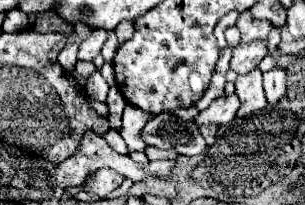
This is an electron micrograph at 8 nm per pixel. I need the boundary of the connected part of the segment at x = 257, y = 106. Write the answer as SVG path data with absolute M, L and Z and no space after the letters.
M258 68L244 74L244 76L238 76L236 94L242 104L238 110L238 116L248 116L248 114L254 114L254 112L264 110L268 106L264 88L262 88L262 72Z

